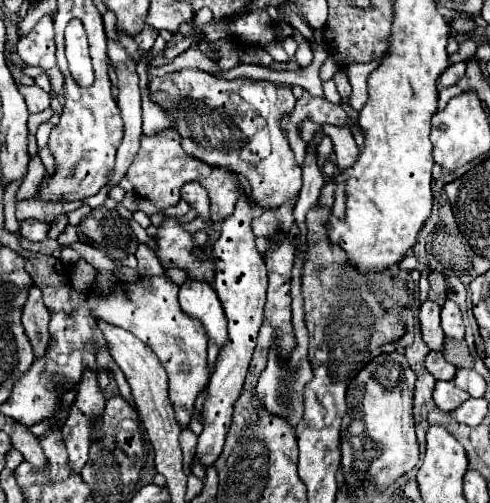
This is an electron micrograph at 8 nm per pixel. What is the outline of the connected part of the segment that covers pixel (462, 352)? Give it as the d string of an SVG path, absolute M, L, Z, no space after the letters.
M446 339L444 341L444 359L456 367L474 367L474 357L468 351L466 341L456 341L456 339Z

